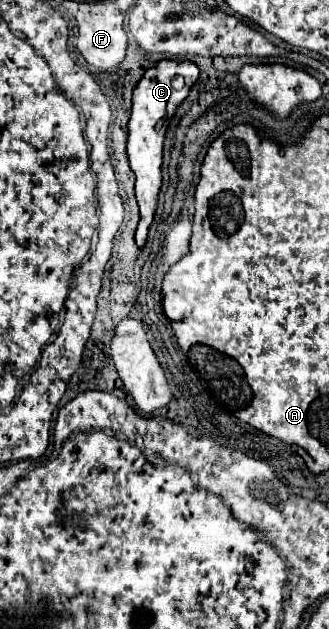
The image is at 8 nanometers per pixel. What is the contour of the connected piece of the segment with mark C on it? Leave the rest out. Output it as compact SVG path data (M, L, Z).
M162 60L154 68L146 70L138 82L132 96L132 116L128 122L128 158L130 168L136 174L136 198L140 206L140 224L136 230L136 246L142 250L146 246L148 228L154 222L158 192L162 186L162 148L170 120L174 118L178 106L186 100L192 86L198 80L198 66L192 62L172 62Z

